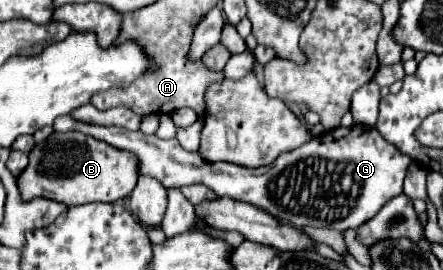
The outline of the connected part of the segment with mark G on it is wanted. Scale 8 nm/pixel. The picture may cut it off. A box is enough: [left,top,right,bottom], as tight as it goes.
[53,114,411,232]

